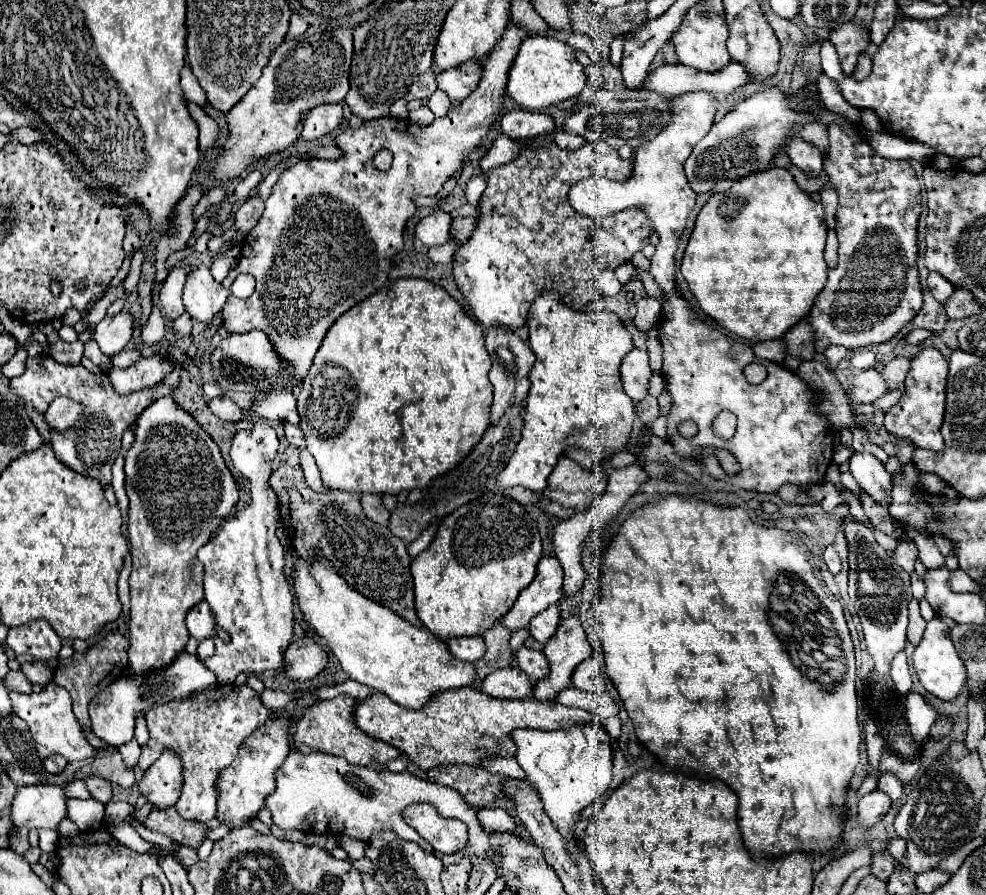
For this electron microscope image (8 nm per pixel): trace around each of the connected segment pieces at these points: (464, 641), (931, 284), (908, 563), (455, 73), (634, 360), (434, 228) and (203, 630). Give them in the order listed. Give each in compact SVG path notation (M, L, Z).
M452 637L446 641L450 653L462 661L476 661L484 655L482 637Z
M930 271L928 273L928 289L930 289L930 293L932 293L934 299L938 299L940 303L944 303L944 299L948 299L952 295L954 287L950 285L950 281L946 281L944 277L940 277L940 273Z
M900 541L898 547L896 547L896 551L894 551L894 555L892 555L892 559L894 559L896 565L900 565L908 573L912 573L914 571L914 559L916 559L916 547L914 547L914 543Z
M460 65L460 69L448 69L436 75L436 87L448 95L452 103L462 103L480 81L482 65Z
M632 349L622 361L620 375L624 391L632 397L632 401L638 403L640 399L644 399L644 395L648 393L648 379L652 377L648 353L642 349Z
M434 211L420 219L414 227L414 235L428 247L442 245L448 241L448 229L450 229L452 217L444 211Z
M200 601L186 613L186 627L196 639L214 637L214 621L210 615L210 605L206 601Z

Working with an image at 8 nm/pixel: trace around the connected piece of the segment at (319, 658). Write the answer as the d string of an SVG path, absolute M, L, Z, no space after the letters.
M300 639L290 643L284 655L282 675L290 681L306 681L316 677L326 667L326 653L312 639Z

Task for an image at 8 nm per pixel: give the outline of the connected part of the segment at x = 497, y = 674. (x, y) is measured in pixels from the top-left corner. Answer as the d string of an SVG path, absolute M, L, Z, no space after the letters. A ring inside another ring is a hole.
M506 667L490 673L482 681L482 691L496 699L524 699L532 693L532 681L518 667Z

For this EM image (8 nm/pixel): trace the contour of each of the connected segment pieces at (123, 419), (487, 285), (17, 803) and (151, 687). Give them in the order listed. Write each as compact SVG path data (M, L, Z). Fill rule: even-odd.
M42 355L30 357L26 361L24 375L10 379L8 387L12 393L20 395L24 401L30 401L38 413L44 413L44 409L48 409L52 399L58 395L70 397L72 401L78 401L84 405L84 417L88 417L88 421L80 421L80 425L76 425L76 429L70 429L64 435L52 433L52 447L56 451L58 461L62 461L64 465L68 465L70 469L74 469L80 475L100 481L102 485L110 485L110 479L112 479L110 469L112 469L116 455L120 453L120 439L122 439L124 429L154 399L170 395L170 391L172 391L168 387L156 385L156 387L150 387L144 391L130 393L128 397L120 397L114 393L106 373L94 375L84 365L60 365L60 363L54 365L52 359L42 357Z
M592 141L584 143L578 153L568 153L560 149L556 143L548 145L546 149L532 149L526 147L524 153L514 159L508 165L490 169L486 173L488 187L480 197L480 215L476 231L470 235L468 243L454 253L454 281L462 295L468 299L476 321L484 327L508 327L518 329L526 323L528 309L534 301L534 297L542 291L560 291L564 295L566 303L570 307L586 311L594 301L602 297L602 293L596 287L596 275L604 269L616 269L618 265L630 261L630 257L636 251L642 251L648 245L648 237L652 233L652 227L648 225L648 219L644 213L638 213L638 209L628 209L618 215L606 217L606 219L592 219L592 217L580 215L572 209L568 203L568 191L572 183L584 179L588 175L590 161L584 151L600 151L602 155L602 177L624 182L632 173L632 159L622 159L618 151L604 141ZM572 157L568 163L566 159Z
M32 785L16 791L10 811L16 827L56 829L62 817L66 817L66 795L60 787Z
M182 651L174 657L174 661L162 669L154 669L148 673L142 673L142 679L136 675L122 675L116 681L112 681L106 689L102 689L88 705L90 719L92 719L92 731L102 741L118 747L134 739L134 725L138 713L146 713L154 705L170 703L170 701L182 701L190 699L204 689L214 687L216 675L192 653Z

